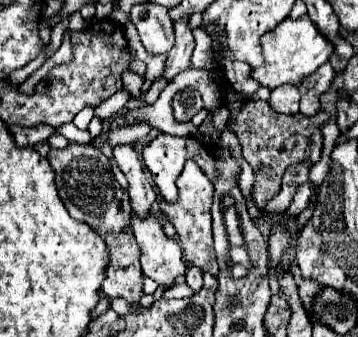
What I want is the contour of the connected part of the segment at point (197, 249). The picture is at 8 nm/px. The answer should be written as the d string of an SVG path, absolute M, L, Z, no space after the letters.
M188 160L182 174L178 176L178 202L160 202L160 212L164 218L176 228L180 242L182 242L182 252L184 258L192 264L198 266L202 272L208 272L212 276L218 274L218 264L216 264L216 254L214 254L214 240L212 240L212 216L210 216L210 206L212 206L212 182L206 178L206 174L196 166L196 162Z

